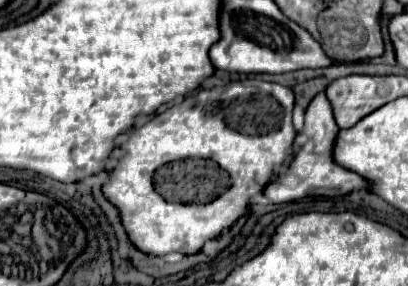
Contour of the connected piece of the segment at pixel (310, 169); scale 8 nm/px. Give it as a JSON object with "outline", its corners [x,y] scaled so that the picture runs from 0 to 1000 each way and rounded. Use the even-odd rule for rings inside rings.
{"outline":[[[777,325],[748,388],[748,437],[738,458],[743,472],[752,472],[757,493],[723,535],[723,549],[703,577],[703,598],[684,612],[679,626],[659,633],[659,647],[645,661],[645,682],[669,710],[694,710],[694,703],[723,703],[752,682],[816,689],[816,682],[855,675],[865,661],[900,661],[895,626],[885,626],[875,605],[860,605],[811,563],[811,514],[816,514],[816,479],[826,458],[831,444],[821,437],[816,381],[811,381],[811,360],[801,353],[801,332]]]}

